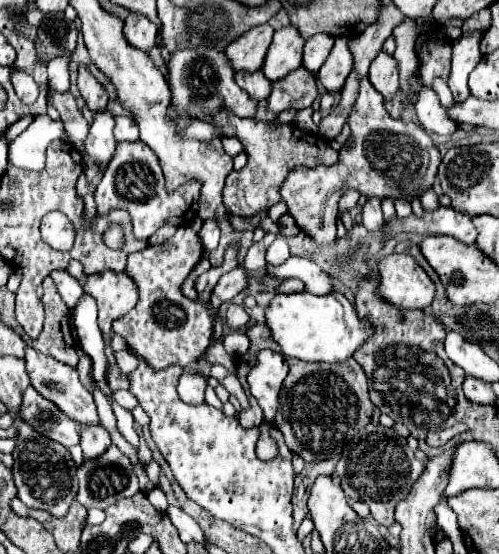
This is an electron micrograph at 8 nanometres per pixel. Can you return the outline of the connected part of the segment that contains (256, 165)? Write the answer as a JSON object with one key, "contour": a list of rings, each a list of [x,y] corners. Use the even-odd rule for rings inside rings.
{"contour":[[[220,109],[212,115],[198,115],[198,119],[216,125],[222,131],[222,135],[232,135],[240,139],[246,147],[248,155],[246,167],[240,171],[232,171],[226,177],[226,187],[222,189],[222,201],[232,215],[252,217],[258,211],[268,211],[272,205],[276,205],[282,199],[278,189],[286,179],[288,167],[290,169],[298,165],[316,167],[316,165],[332,165],[338,161],[338,151],[334,151],[324,137],[300,131],[296,125],[284,125],[276,129],[274,121],[262,123],[254,119],[242,119],[228,109]]]}

